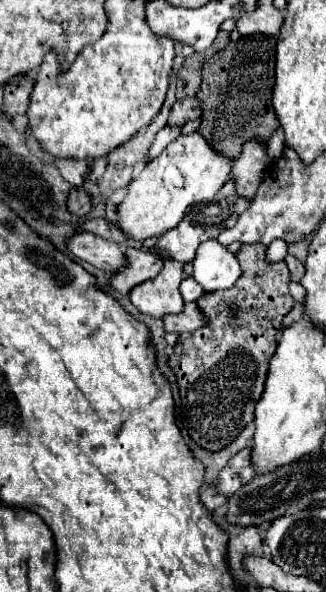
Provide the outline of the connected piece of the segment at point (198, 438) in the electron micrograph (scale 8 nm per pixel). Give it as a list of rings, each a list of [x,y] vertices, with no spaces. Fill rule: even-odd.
[[[259,243],[241,247],[237,259],[243,275],[231,289],[207,293],[197,301],[209,317],[209,325],[195,333],[183,333],[175,345],[175,353],[169,357],[181,391],[181,417],[177,425],[187,445],[207,449],[207,453],[227,449],[227,445],[253,423],[253,411],[263,393],[269,359],[277,349],[275,335],[281,331],[283,315],[287,315],[295,303],[289,295],[289,269],[285,261],[267,265],[265,249],[267,247]],[[225,301],[239,305],[237,317],[229,315]]]

